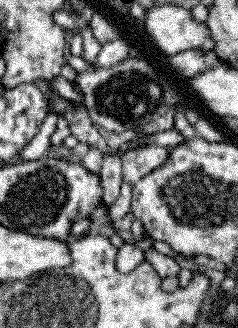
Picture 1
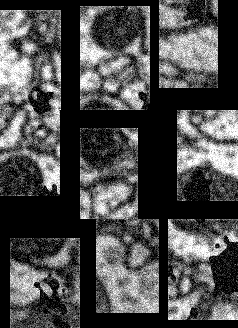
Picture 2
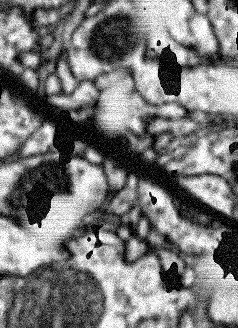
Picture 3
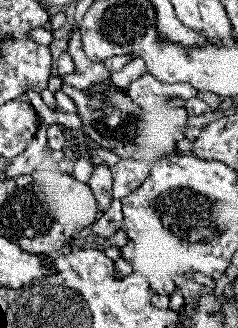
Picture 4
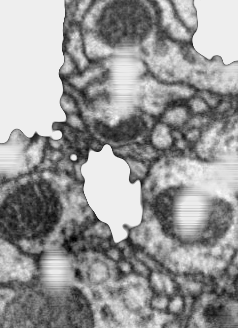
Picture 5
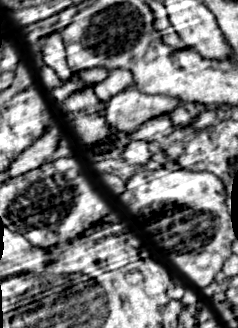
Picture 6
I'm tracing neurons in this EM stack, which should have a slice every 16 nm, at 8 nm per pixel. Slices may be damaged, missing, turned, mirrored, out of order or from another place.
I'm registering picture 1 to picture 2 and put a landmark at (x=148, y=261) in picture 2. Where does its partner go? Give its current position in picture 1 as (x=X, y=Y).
(x=139, y=264)

